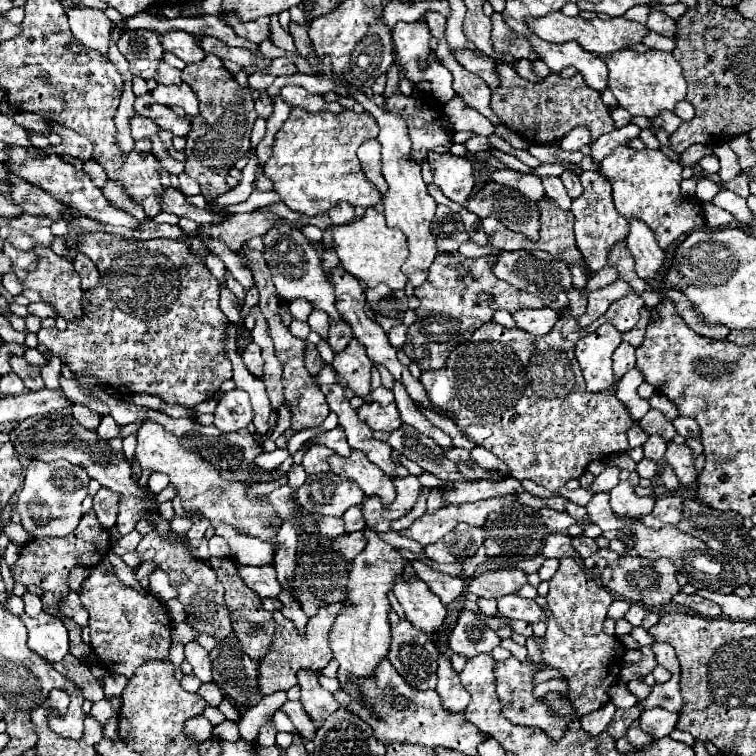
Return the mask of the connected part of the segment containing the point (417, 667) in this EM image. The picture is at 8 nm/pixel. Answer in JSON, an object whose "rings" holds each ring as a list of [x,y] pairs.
{"rings":[[[391,610],[391,646],[387,658],[391,664],[419,690],[435,688],[439,650],[431,638],[415,628],[407,618]]]}

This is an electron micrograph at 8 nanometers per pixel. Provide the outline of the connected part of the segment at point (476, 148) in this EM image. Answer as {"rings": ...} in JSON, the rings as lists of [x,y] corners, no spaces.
{"rings":[[[471,136],[471,138],[469,138],[467,142],[463,142],[463,144],[465,144],[465,148],[467,148],[471,154],[475,154],[475,152],[485,152],[485,148],[491,146],[485,136]]]}

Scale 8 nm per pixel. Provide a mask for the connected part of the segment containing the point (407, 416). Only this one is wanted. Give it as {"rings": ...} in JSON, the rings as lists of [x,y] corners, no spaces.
{"rings":[[[397,380],[395,386],[393,386],[393,394],[395,394],[395,404],[397,404],[397,408],[399,408],[401,420],[403,420],[405,424],[409,424],[409,426],[413,426],[415,430],[419,430],[421,434],[433,438],[433,440],[435,440],[441,448],[445,448],[445,450],[453,446],[453,444],[451,444],[451,438],[449,438],[443,430],[435,428],[435,426],[421,414],[419,406],[407,396],[407,390],[403,388],[403,384],[401,384],[399,380]]]}

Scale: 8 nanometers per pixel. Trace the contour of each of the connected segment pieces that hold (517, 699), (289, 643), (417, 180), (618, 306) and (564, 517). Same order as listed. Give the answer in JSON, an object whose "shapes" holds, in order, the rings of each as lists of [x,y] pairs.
{"shapes":[[[[507,658],[505,662],[497,662],[495,676],[497,676],[497,696],[501,698],[503,712],[509,722],[541,728],[553,740],[561,738],[561,732],[565,732],[565,720],[557,720],[557,716],[553,716],[553,712],[549,712],[549,706],[545,706],[545,702],[541,698],[533,696],[533,664],[529,660],[519,662],[517,658]]],[[[323,604],[319,606],[319,612],[307,620],[305,634],[299,634],[295,624],[287,620],[281,612],[274,612],[276,629],[273,636],[273,644],[269,652],[259,660],[259,674],[257,674],[257,684],[261,694],[273,694],[277,690],[289,690],[295,686],[295,674],[299,668],[312,668],[315,671],[321,671],[333,658],[333,652],[329,652],[329,628],[333,626],[333,620],[339,612],[341,604]]],[[[349,88],[349,96],[355,98],[361,106],[365,106],[365,110],[377,120],[381,132],[377,136],[377,140],[381,142],[383,150],[381,150],[381,158],[383,158],[383,176],[389,184],[389,190],[383,198],[385,204],[385,218],[389,226],[397,226],[405,232],[407,240],[409,240],[409,258],[403,264],[403,274],[409,278],[409,282],[417,288],[427,280],[427,272],[429,266],[433,264],[435,256],[437,256],[437,248],[435,248],[435,238],[429,230],[429,224],[433,220],[435,214],[435,200],[429,196],[427,192],[427,184],[423,182],[421,176],[421,164],[417,160],[411,158],[411,138],[407,134],[407,124],[403,118],[391,114],[387,108],[377,106],[371,98],[367,98],[363,92],[359,90],[351,90]]],[[[631,292],[631,294],[623,296],[621,300],[613,302],[613,304],[609,306],[609,310],[607,310],[599,320],[595,320],[595,322],[589,326],[590,333],[596,331],[601,324],[605,324],[605,322],[617,326],[619,332],[629,332],[631,328],[635,328],[635,324],[637,324],[637,320],[639,320],[639,308],[641,308],[641,306],[643,306],[643,300],[639,298],[639,294]]],[[[541,508],[539,514],[541,514],[545,526],[551,528],[551,530],[555,530],[555,532],[563,532],[563,530],[567,530],[571,524],[581,524],[581,526],[583,526],[583,522],[573,520],[567,512],[557,512],[557,510],[551,510],[551,508]]]]}

